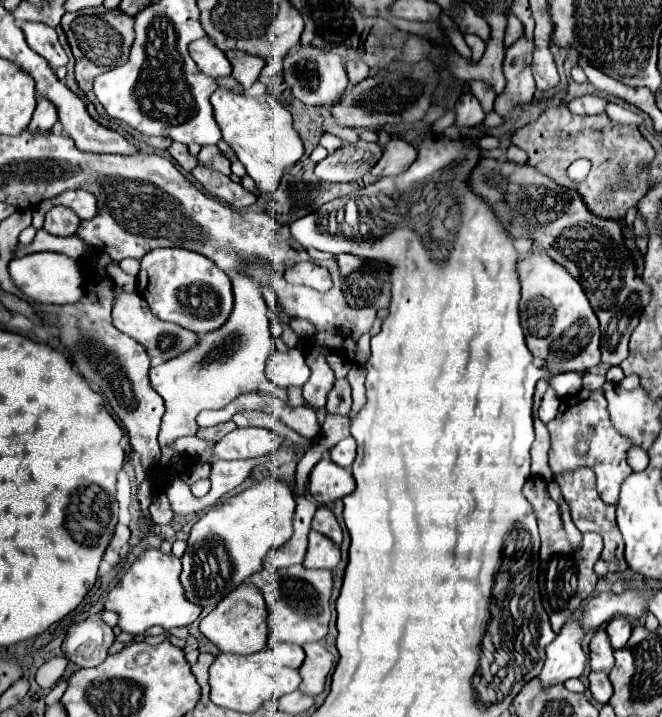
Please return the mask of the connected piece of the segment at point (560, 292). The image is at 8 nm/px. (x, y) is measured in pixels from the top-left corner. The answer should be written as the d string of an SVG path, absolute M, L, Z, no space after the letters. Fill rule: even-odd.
M533 252L519 264L521 278L521 326L533 356L547 362L551 372L581 372L599 364L599 320L581 288L567 268L545 252Z

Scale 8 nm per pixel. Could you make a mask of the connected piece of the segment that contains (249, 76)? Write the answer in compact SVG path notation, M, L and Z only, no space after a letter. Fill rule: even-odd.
M229 50L227 58L233 66L233 78L243 86L243 88L251 88L251 84L259 78L259 72L265 66L263 58L251 56L247 52L241 50Z

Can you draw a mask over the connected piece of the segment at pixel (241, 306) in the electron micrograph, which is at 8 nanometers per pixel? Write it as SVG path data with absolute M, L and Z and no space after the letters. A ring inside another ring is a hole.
M233 274L231 284L235 304L223 328L207 332L197 340L193 348L189 348L181 356L175 356L173 360L167 360L165 364L153 366L149 372L151 386L165 400L165 414L159 432L159 466L169 474L169 478L173 478L173 464L179 458L177 450L173 448L173 442L181 436L193 434L193 420L201 410L225 408L237 396L249 392L271 394L285 402L289 400L287 390L277 388L265 376L265 364L275 352L275 340L269 330L269 308L261 294L261 284L257 284L257 280L245 274Z

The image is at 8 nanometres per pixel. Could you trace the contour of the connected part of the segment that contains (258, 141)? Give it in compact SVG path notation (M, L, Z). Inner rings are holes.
M217 88L211 94L215 120L223 132L223 140L235 150L247 174L263 192L275 192L283 170L303 156L303 142L291 126L291 112L273 96L265 94L263 100L251 98L243 92Z

